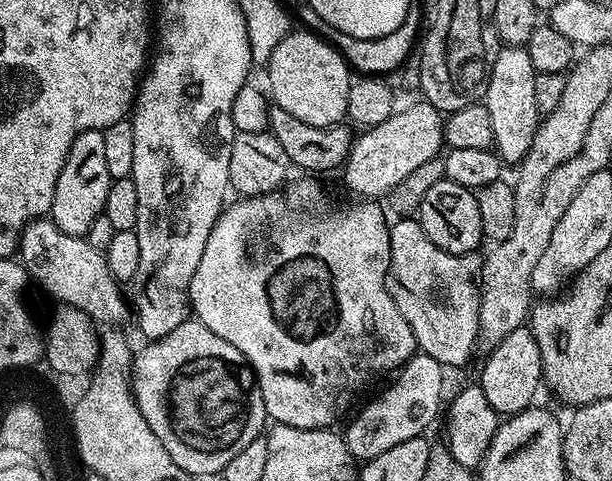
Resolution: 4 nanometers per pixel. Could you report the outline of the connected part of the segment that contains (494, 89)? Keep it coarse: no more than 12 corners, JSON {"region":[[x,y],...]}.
{"region":[[500,46],[485,102],[493,147],[522,163],[540,125],[526,47]]}

